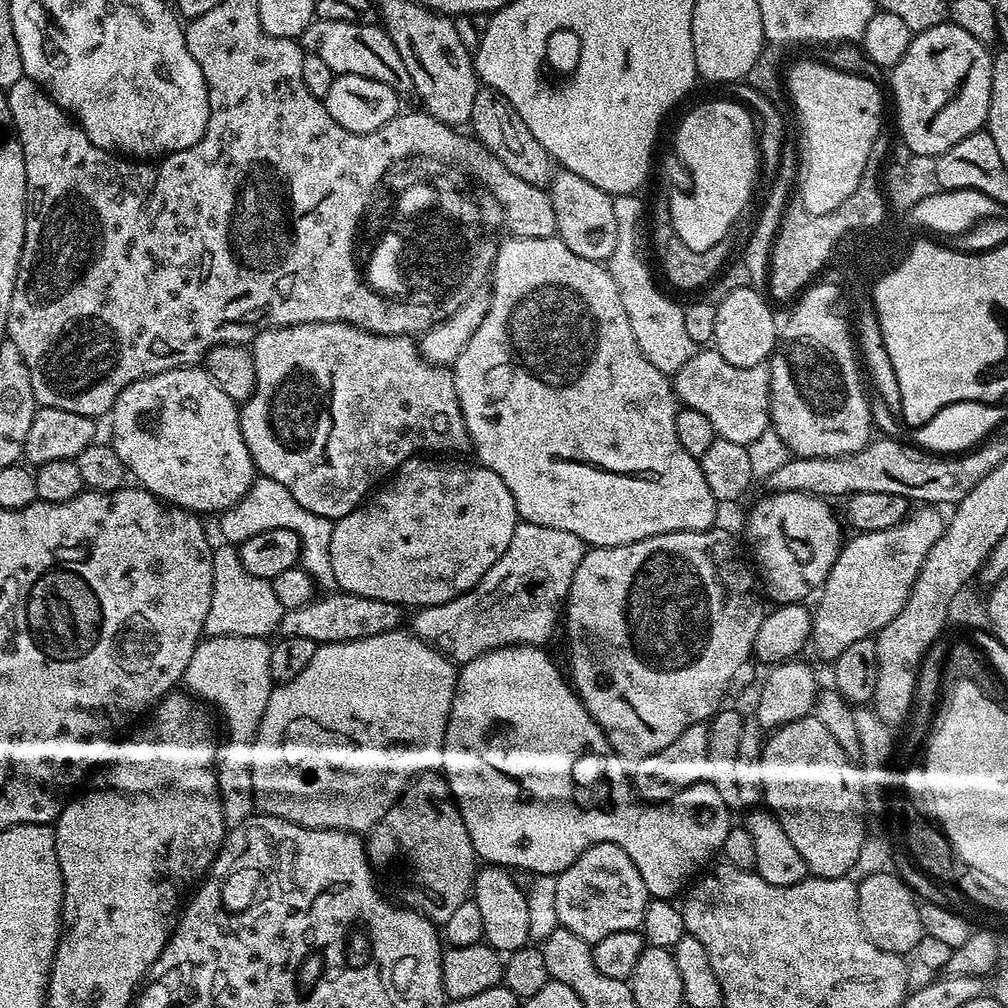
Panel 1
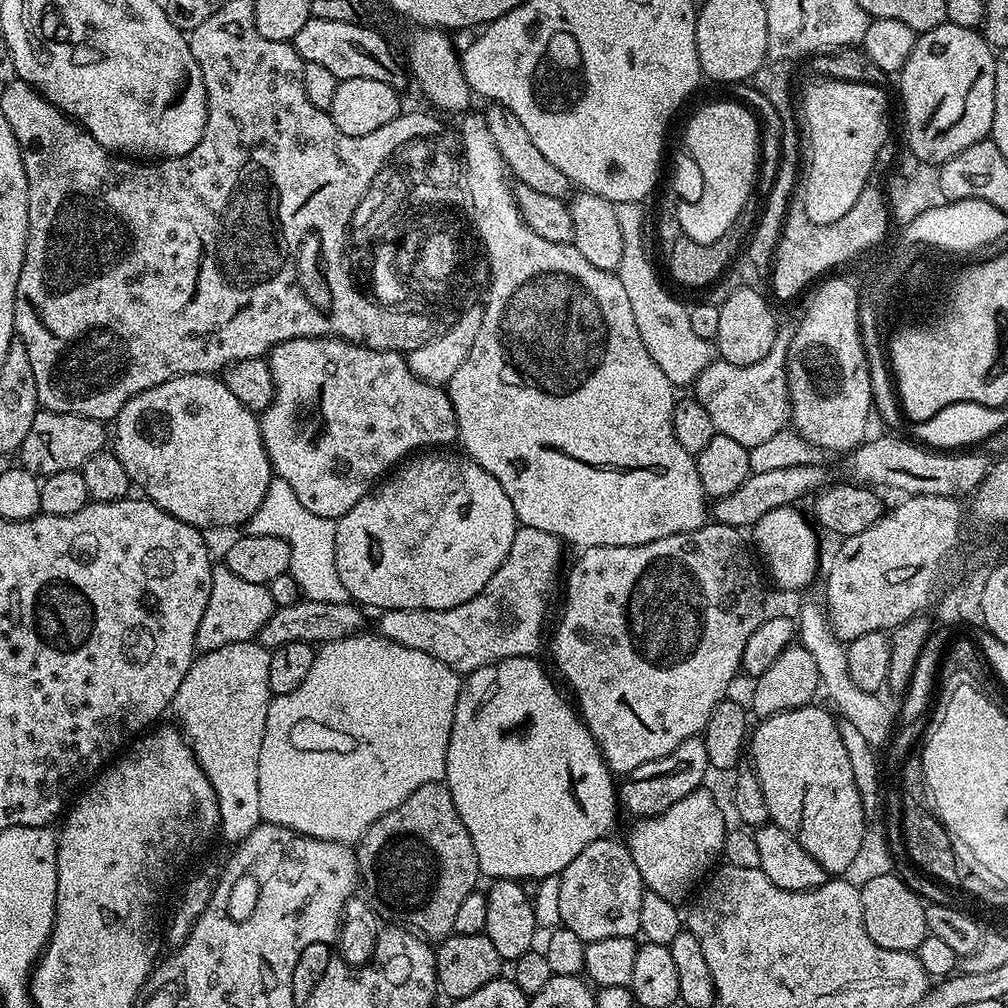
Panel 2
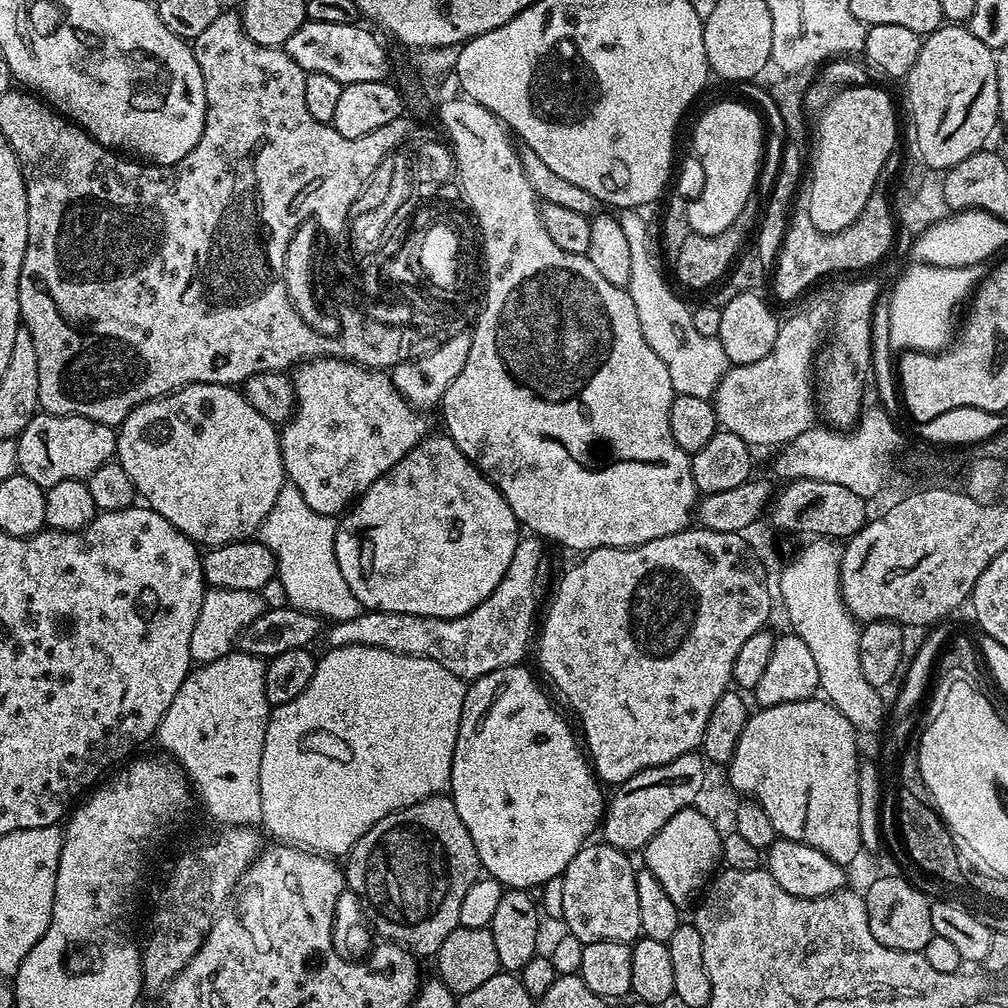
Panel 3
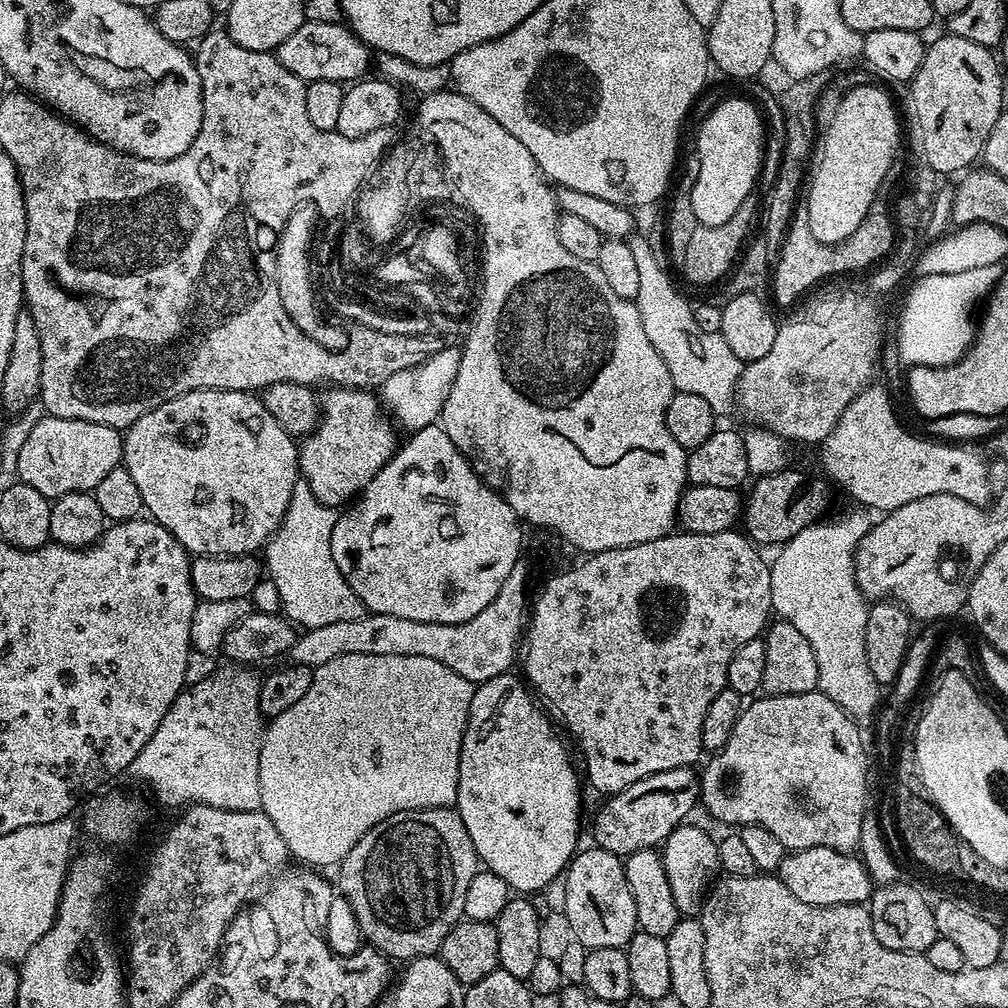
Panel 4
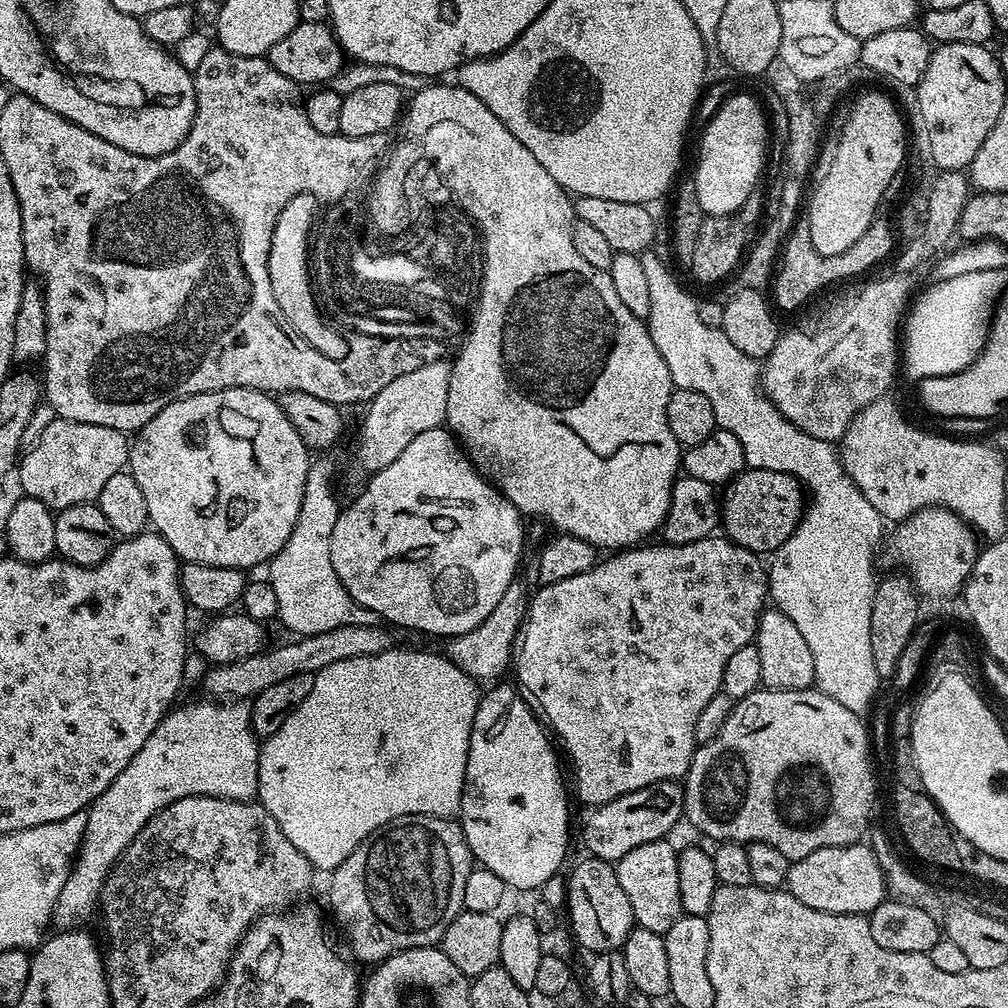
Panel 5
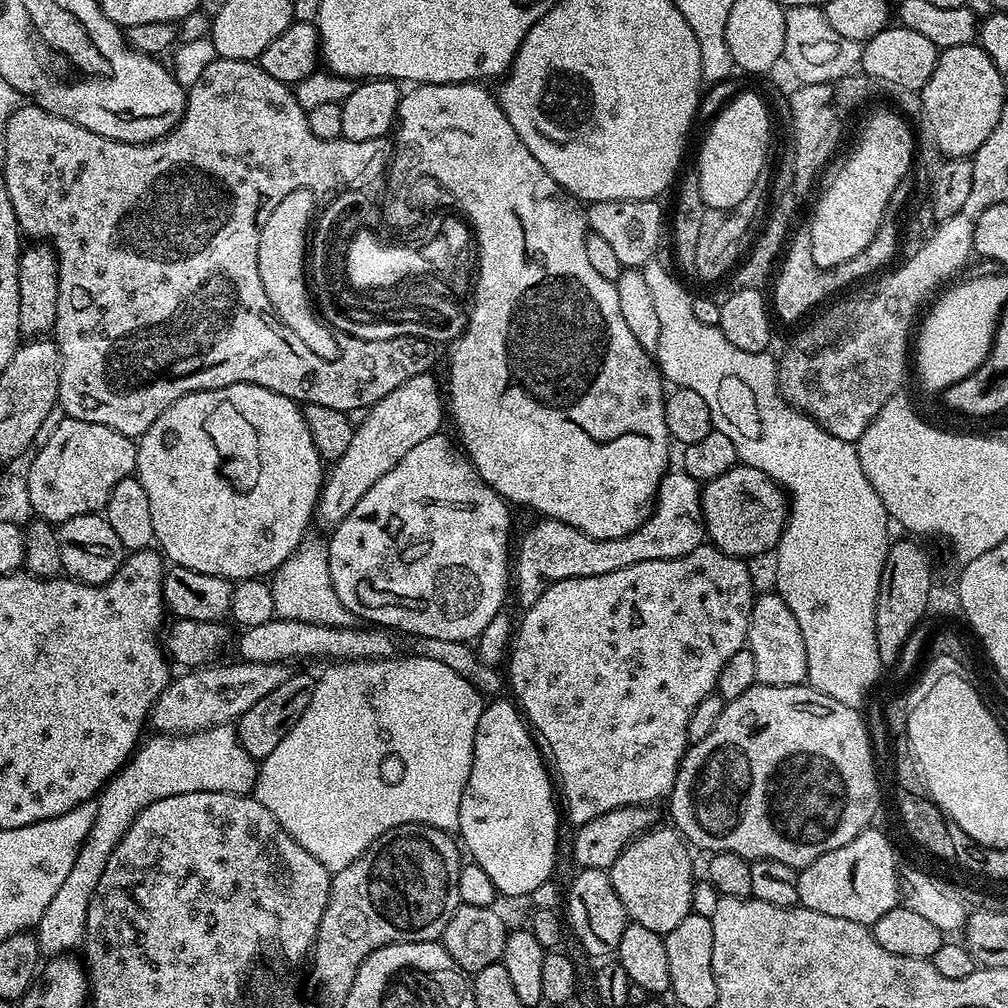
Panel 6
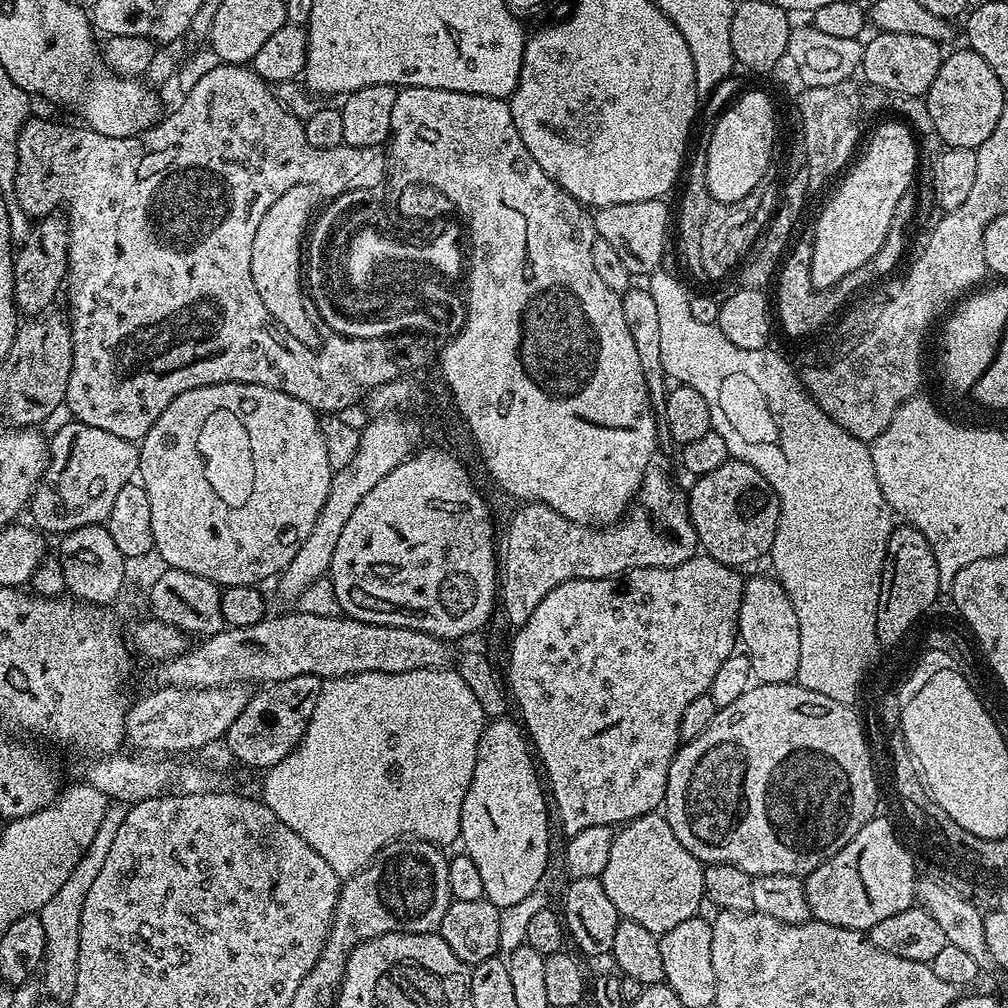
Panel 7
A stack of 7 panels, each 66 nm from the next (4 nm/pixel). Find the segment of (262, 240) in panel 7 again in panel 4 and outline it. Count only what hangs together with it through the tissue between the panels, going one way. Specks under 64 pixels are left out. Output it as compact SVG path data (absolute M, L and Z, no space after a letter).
M303 204L292 212L283 228L283 234L276 248L276 281L278 282L279 298L286 314L290 315L291 321L308 337L314 338L319 345L331 352L340 352L352 342L351 335L336 324L324 324L318 314L316 295L314 289L314 276L310 274L310 246L314 236L314 230L320 219L320 213L315 204Z

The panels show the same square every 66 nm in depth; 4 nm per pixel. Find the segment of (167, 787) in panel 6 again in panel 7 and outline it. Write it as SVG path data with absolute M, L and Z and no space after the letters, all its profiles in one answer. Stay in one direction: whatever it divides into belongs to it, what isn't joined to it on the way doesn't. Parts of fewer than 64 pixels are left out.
M120 802L113 803L106 810L106 818L94 836L94 842L84 849L80 855L78 866L62 882L62 890L50 898L40 907L39 917L42 930L46 933L46 946L42 961L42 977L47 995L57 1002L67 1002L72 999L76 985L76 971L78 970L78 954L80 953L80 927L82 926L82 910L86 902L86 894L90 894L90 886L98 879L98 874L106 862L106 854L110 850L110 842L114 842L114 834L118 834L118 826L122 826L122 818L126 811L125 805Z

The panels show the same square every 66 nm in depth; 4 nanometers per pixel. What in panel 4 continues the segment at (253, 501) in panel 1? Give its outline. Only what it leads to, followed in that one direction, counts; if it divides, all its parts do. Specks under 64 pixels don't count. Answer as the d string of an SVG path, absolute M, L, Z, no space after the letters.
M301 478L294 486L294 494L290 494L290 504L278 530L262 552L267 579L272 580L274 586L278 586L278 594L282 594L283 615L304 630L362 618L369 613L362 598L358 598L350 582L346 582L342 570L338 570L338 562L334 562L330 534L334 534L337 515L337 509L314 498L314 490Z

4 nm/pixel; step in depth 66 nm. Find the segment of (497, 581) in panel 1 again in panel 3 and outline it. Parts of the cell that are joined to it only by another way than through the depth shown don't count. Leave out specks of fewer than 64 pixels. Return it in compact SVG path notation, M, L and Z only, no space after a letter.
M532 534L525 535L516 543L514 558L510 558L510 566L502 582L498 582L494 594L490 594L486 602L474 606L474 610L458 618L447 620L364 610L358 618L335 621L329 627L332 629L329 632L327 629L326 632L327 647L374 646L390 650L394 654L425 656L438 662L438 666L446 666L450 674L465 682L482 678L494 670L519 664L525 659L523 656L527 652L529 655L530 645L534 640L534 625L538 620L536 607L539 606L540 599L542 604L549 591L548 552L544 547L546 544L543 539Z

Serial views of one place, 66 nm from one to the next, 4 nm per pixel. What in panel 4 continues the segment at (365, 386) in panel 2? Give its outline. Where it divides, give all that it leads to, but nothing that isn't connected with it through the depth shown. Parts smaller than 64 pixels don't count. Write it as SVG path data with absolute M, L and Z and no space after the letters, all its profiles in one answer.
M332 386L325 392L328 393L322 396L322 422L316 425L316 431L311 436L303 437L298 448L300 475L308 483L310 490L314 490L314 498L318 498L318 502L339 509L340 504L347 505L353 498L359 497L365 486L376 477L378 470L382 470L382 466L386 466L391 460L398 447L397 429L382 411L377 397L376 400L372 397L375 395L371 391Z

